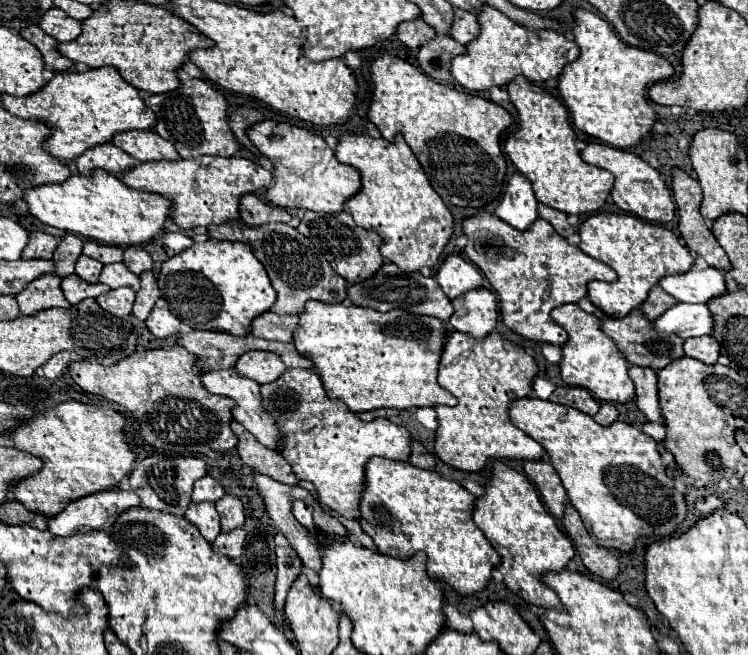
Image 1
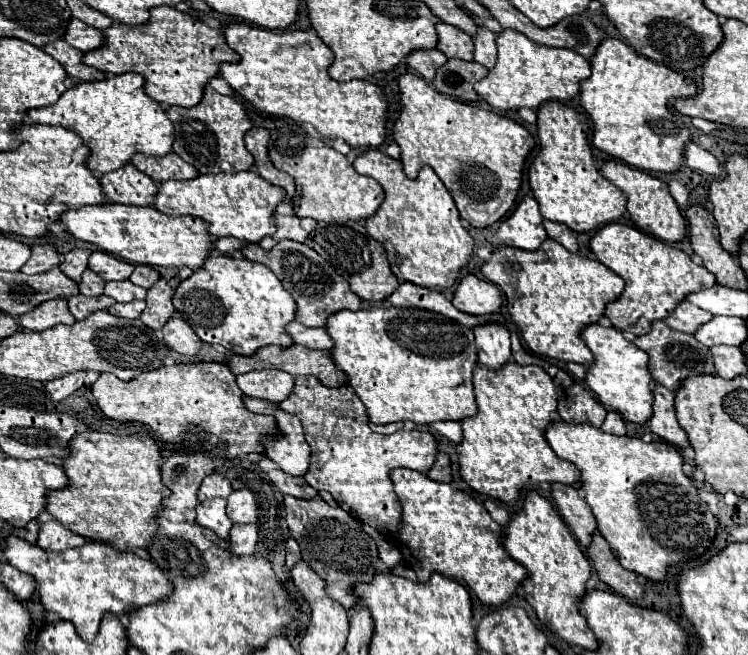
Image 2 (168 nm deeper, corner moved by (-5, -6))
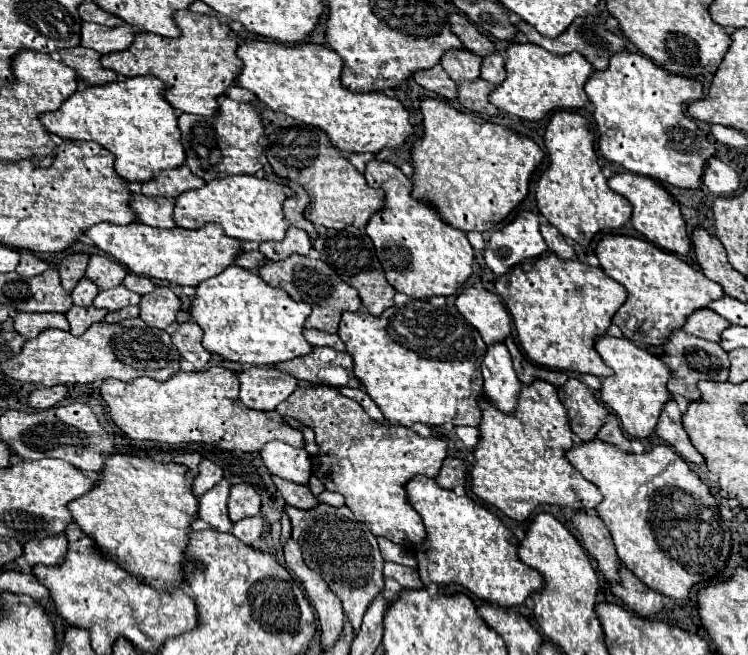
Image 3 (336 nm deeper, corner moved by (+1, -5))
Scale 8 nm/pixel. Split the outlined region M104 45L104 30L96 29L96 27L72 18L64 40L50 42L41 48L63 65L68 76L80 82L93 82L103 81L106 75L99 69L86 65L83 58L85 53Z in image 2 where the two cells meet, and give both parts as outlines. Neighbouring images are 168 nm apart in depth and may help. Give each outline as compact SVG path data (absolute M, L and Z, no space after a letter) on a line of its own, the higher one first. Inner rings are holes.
M72 18L68 24L64 40L84 54L105 45L104 30L91 27L76 18Z
M65 40L50 42L41 48L63 65L68 76L76 78L80 82L103 81L103 79L106 79L104 72L83 62L85 54L82 51L75 49Z

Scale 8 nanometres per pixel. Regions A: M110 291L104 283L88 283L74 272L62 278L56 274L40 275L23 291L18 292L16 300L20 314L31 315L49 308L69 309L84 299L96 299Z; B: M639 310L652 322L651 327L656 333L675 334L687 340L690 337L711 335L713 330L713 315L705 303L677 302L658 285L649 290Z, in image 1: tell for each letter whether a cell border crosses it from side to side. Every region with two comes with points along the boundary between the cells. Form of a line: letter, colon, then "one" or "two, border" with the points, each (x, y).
A: two, border (62, 278), (60, 288), (64, 297), (71, 304)
B: two, border (678, 302), (665, 309), (651, 321)

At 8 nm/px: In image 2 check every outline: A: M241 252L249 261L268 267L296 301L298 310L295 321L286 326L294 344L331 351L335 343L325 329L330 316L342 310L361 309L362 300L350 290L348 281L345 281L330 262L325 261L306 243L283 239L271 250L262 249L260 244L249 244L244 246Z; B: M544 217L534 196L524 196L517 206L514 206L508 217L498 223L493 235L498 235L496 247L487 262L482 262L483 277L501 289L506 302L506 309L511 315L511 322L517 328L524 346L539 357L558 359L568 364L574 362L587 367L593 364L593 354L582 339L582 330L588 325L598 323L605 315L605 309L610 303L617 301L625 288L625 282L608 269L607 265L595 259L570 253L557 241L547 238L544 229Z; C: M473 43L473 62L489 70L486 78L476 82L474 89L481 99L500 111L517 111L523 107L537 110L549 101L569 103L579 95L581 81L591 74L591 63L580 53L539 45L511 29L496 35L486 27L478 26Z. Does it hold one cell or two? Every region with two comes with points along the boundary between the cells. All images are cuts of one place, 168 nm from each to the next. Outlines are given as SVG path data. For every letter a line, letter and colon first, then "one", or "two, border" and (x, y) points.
A: two, border (295, 320), (297, 319), (306, 326), (324, 328)
B: two, border (547, 238), (537, 248), (532, 250), (496, 246)
C: two, border (497, 35), (495, 37), (496, 60), (494, 66), (489, 70)

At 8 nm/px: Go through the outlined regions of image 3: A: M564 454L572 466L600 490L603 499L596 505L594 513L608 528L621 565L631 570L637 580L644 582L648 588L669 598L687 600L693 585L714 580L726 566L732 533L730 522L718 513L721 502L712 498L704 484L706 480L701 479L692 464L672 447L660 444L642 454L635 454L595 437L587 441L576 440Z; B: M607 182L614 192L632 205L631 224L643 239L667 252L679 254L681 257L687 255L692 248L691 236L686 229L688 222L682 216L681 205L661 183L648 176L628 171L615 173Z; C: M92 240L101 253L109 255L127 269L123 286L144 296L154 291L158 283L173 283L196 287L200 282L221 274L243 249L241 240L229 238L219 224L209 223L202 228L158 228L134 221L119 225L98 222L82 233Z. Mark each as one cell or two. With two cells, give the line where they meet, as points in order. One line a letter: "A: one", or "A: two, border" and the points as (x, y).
A: one
B: one
C: two, border (127, 271), (140, 273), (158, 282)

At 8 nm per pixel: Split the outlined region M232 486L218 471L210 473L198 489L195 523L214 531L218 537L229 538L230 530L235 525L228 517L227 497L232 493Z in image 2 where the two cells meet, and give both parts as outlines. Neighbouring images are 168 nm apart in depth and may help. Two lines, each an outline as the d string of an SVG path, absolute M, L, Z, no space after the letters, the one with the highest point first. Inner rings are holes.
M214 470L213 473L210 473L210 475L202 481L198 489L198 501L202 502L214 498L227 498L232 493L232 490L229 479Z
M214 498L196 505L195 523L214 531L218 537L229 538L230 530L235 525L228 517L227 498Z

